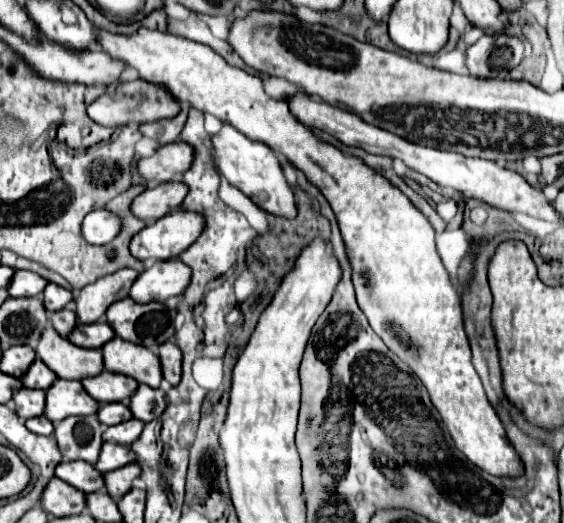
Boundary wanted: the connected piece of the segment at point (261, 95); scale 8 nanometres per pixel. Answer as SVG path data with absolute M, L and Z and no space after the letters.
M140 28L132 36L118 36L110 32L98 30L100 48L106 50L110 56L126 62L130 68L140 72L142 80L164 84L174 94L176 100L188 102L192 108L200 112L214 114L222 122L234 126L238 132L246 134L252 140L260 140L268 144L274 152L278 152L284 160L304 172L310 184L314 184L324 198L330 202L340 234L344 240L346 256L352 266L352 284L356 290L356 300L360 310L366 314L372 330L386 342L386 346L406 364L410 364L412 372L422 380L428 388L430 400L442 416L456 448L478 468L492 476L522 476L524 464L520 464L520 454L510 444L506 430L496 416L494 408L490 406L482 380L472 364L472 350L468 344L468 336L464 332L464 318L462 318L462 300L458 290L454 288L448 270L444 268L436 244L434 244L434 228L422 216L422 212L396 188L390 186L380 172L364 164L358 156L346 156L336 146L322 142L316 134L300 124L300 120L290 112L286 100L276 100L264 92L262 80L252 76L240 68L230 66L220 54L216 54L210 46L200 42L192 42L182 36L172 36L168 32Z

